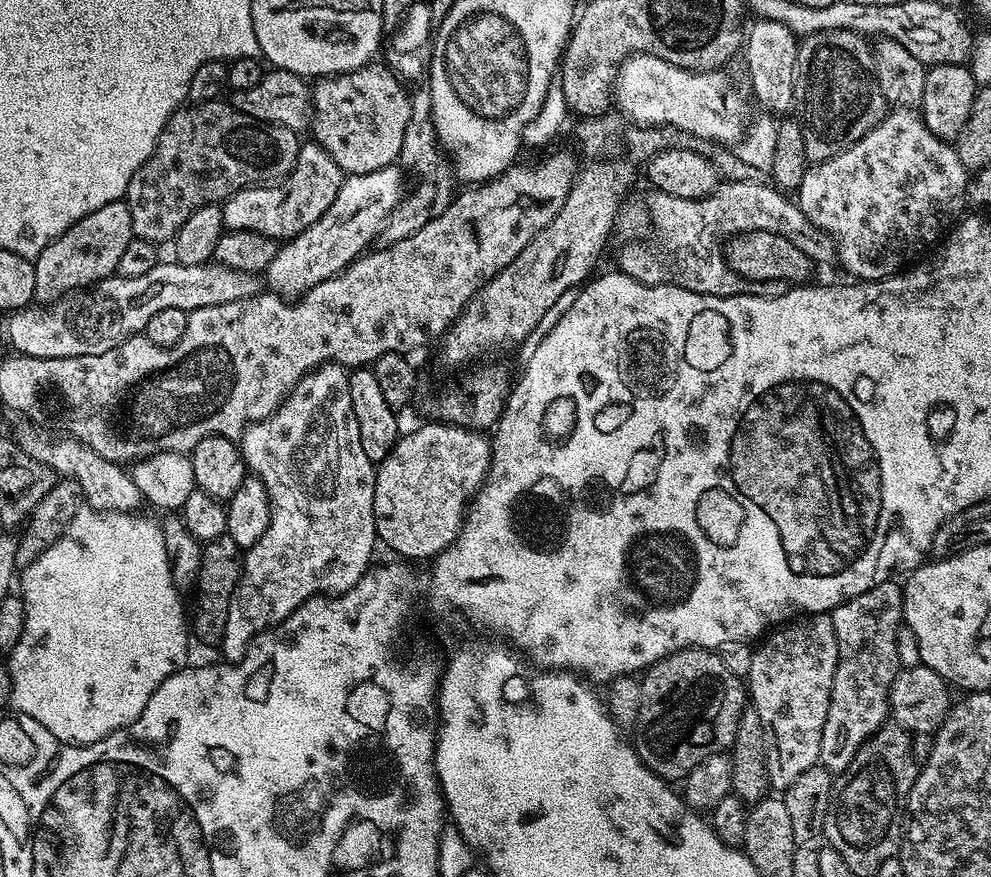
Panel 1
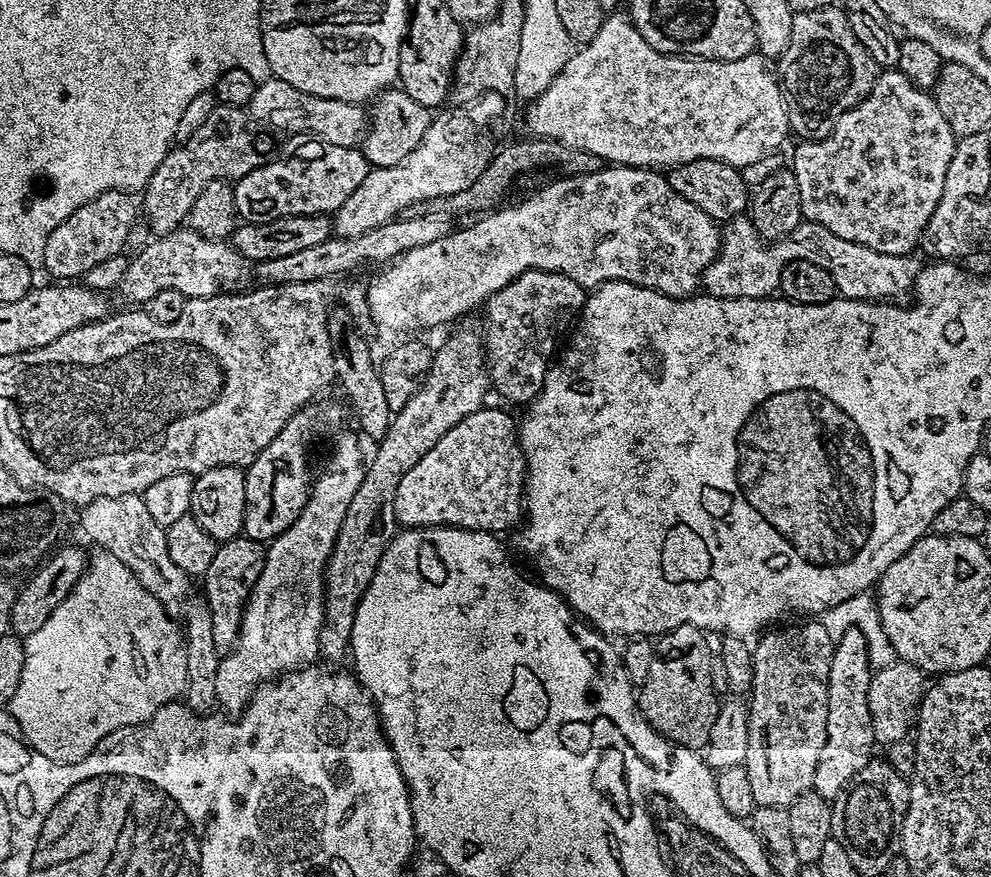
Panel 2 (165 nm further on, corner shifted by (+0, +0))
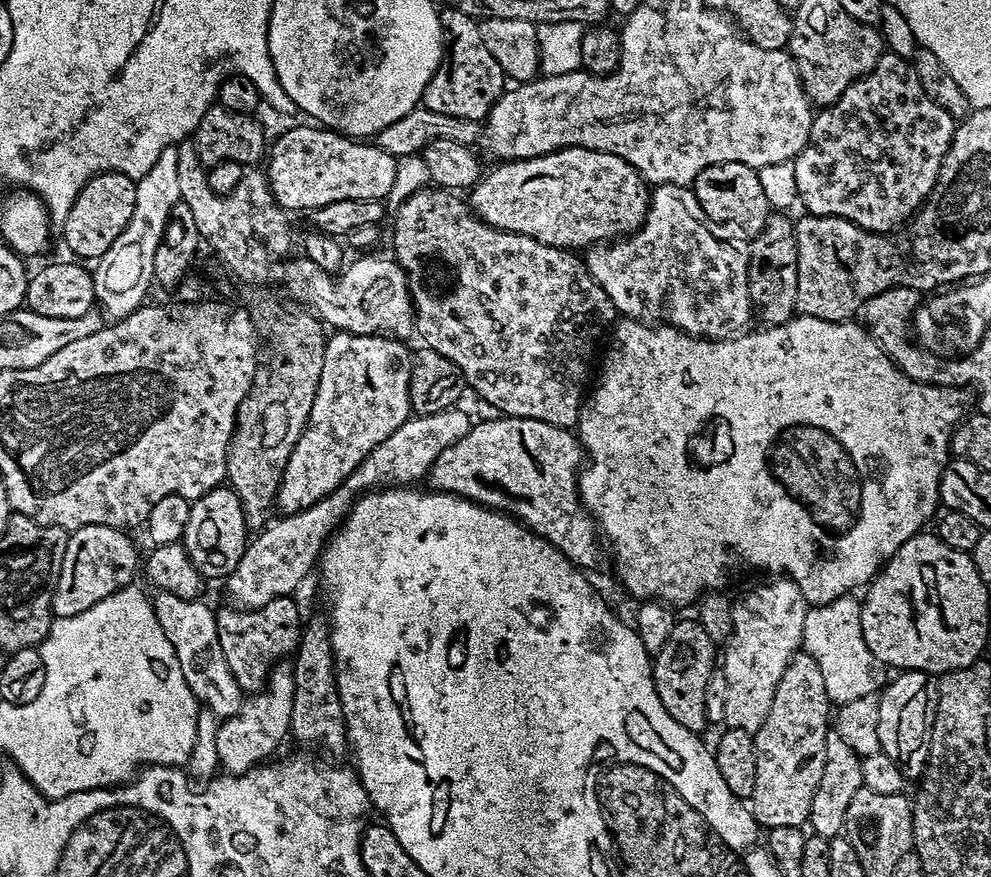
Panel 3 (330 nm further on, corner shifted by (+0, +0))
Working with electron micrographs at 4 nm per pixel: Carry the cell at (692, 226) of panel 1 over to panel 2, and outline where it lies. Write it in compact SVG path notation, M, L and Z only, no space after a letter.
M737 218L727 221L722 232L722 251L718 259L702 277L702 288L707 295L717 296L719 300L763 300L769 294L777 291L778 281L782 273L797 260L805 260L814 266L822 266L834 278L837 293L846 300L874 300L877 302L896 302L903 292L911 293L920 275L921 265L912 261L911 255L895 256L894 254L882 254L878 250L870 250L870 246L862 246L858 242L846 242L846 238L838 238L838 234L830 234L826 226L817 224L801 223L797 238L773 240L766 243L758 230L752 224L751 219Z

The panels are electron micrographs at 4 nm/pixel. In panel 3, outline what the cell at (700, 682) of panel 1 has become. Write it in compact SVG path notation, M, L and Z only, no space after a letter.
M677 619L674 630L670 630L670 638L660 652L655 653L652 665L652 681L658 690L658 698L662 706L666 706L666 714L686 726L686 730L700 734L710 723L706 710L706 682L710 682L710 674L718 664L718 648L713 644L710 634L700 625L699 619Z

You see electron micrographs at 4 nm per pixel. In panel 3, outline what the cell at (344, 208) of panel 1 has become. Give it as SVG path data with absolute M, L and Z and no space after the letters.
M642 2L628 16L628 21L625 22L624 28L619 29L620 33L620 65L616 71L609 73L608 76L593 76L591 72L577 70L570 74L558 74L557 76L541 75L535 80L517 83L515 86L509 87L504 95L496 99L496 105L489 110L486 119L482 124L482 145L492 156L497 156L495 159L500 162L509 160L529 160L535 156L544 156L547 152L557 152L560 148L589 148L590 150L598 150L606 154L618 154L618 158L622 158L626 162L630 162L630 166L634 166L636 171L644 177L649 185L655 186L658 184L683 184L690 186L696 180L697 174L702 170L706 170L706 166L714 166L722 162L742 162L746 166L759 170L762 166L770 166L773 162L786 162L787 160L795 161L796 155L802 151L808 144L810 138L810 126L812 125L812 117L814 115L814 105L808 99L808 95L804 93L804 87L800 81L800 76L796 72L796 63L793 62L791 56L784 50L762 50L757 44L752 48L748 48L748 40L745 44L736 44L736 56L740 56L740 60L736 60L736 68L740 68L740 72L736 72L736 76L732 76L732 72L728 72L728 76L724 76L724 72L720 72L720 76L712 76L712 80L708 80L708 84L704 84L704 68L676 68L672 65L672 36L668 36L668 28L664 28L664 20L648 20L648 11L653 7L651 3Z

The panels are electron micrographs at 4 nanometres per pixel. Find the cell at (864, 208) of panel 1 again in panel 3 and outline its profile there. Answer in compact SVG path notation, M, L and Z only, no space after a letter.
M885 51L872 72L867 72L863 78L854 81L842 94L842 98L838 98L838 102L821 107L813 115L808 144L796 155L794 161L794 178L798 182L799 203L801 205L804 203L803 211L814 216L846 218L871 232L885 234L895 232L897 228L907 224L919 208L924 207L929 194L936 189L940 164L944 160L944 155L948 152L948 147L952 145L952 136L956 132L956 126L957 121L954 117L946 114L946 110L942 110L942 106L938 106L938 102L934 102L934 98L930 98L930 94L926 94L926 90L922 90L922 82L918 82L918 74L913 70L911 63L905 57Z

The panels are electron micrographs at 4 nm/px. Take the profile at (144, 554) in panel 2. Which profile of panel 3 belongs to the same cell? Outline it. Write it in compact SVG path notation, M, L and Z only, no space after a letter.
M157 591L155 595L151 597L151 601L158 626L162 626L162 634L170 638L170 646L174 646L174 654L178 654L178 666L182 666L182 678L186 678L186 686L190 686L197 701L216 717L233 716L246 696L241 692L238 682L234 682L230 666L226 666L226 654L222 654L222 642L218 642L216 612L208 609L203 599L183 600L161 591Z

